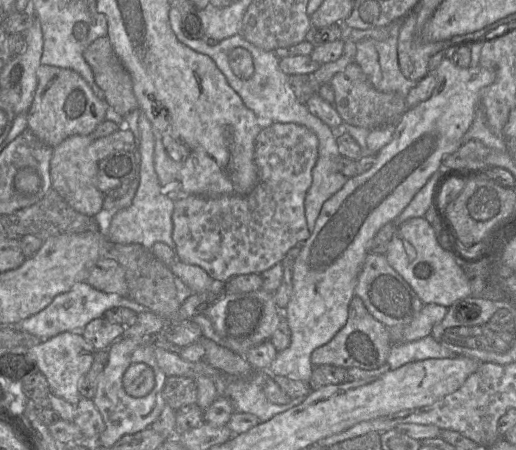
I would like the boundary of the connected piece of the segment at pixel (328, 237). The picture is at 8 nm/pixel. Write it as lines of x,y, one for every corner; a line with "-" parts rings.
444,58
435,72
430,73
437,79
431,97
403,114
395,124
392,140
377,153
376,163
371,169
348,179
341,190
323,204
314,230
303,243
294,264
292,295
283,311
291,330
291,343
288,348
278,352
272,362
269,368
272,375
309,383
314,368
311,362
313,351
332,340
347,322
349,304
355,295
358,276
369,253
369,242
385,224
394,221
429,178
442,169
444,157
462,145
462,138
471,126
480,103
480,91
496,78
493,70
480,65
462,68
449,58

